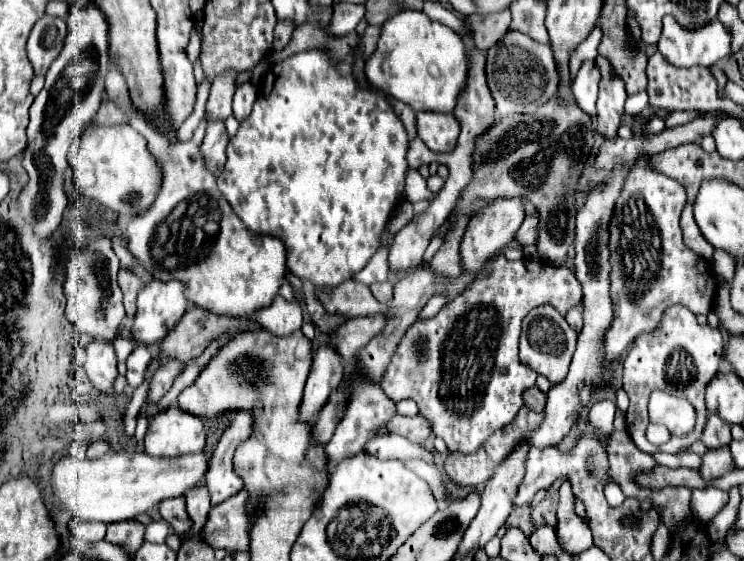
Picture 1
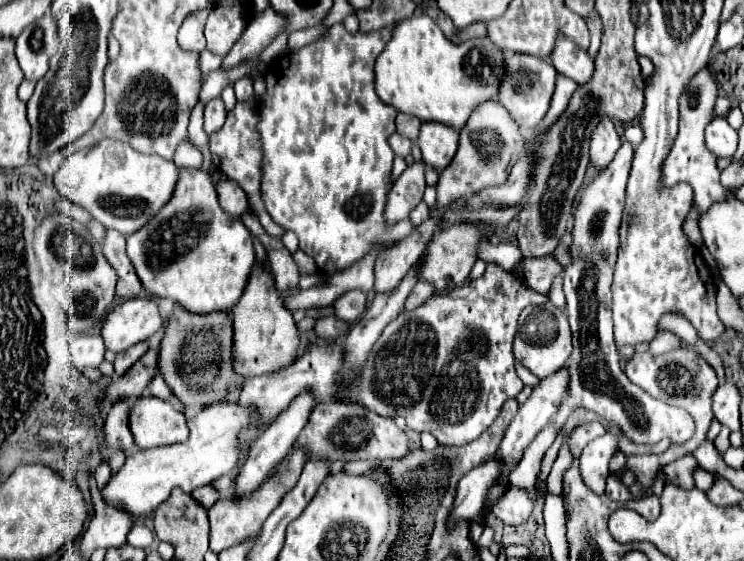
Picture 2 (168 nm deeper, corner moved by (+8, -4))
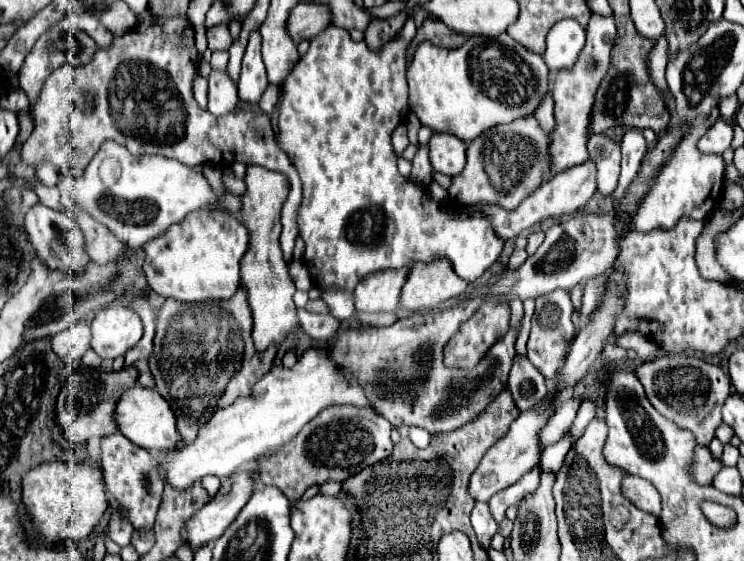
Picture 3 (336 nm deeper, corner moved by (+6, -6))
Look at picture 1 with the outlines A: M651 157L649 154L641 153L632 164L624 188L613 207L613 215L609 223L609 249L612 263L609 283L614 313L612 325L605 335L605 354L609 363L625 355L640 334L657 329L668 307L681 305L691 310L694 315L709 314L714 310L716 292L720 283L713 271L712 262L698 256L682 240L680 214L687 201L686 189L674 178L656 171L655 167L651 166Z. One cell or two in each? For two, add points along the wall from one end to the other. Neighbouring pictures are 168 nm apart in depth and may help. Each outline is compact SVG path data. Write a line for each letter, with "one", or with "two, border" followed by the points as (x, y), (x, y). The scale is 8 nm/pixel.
A: one

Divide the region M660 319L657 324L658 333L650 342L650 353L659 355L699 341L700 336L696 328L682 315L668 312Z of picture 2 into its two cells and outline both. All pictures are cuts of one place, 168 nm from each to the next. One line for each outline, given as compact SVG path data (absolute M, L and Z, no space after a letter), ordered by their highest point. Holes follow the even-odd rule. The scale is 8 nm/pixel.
M668 312L663 314L660 319L657 324L658 333L662 331L673 332L684 340L687 345L693 345L699 341L700 336L696 328L682 315Z
M662 331L661 333L657 333L656 337L650 342L649 351L654 355L659 355L685 344L685 341L679 338L675 333Z

